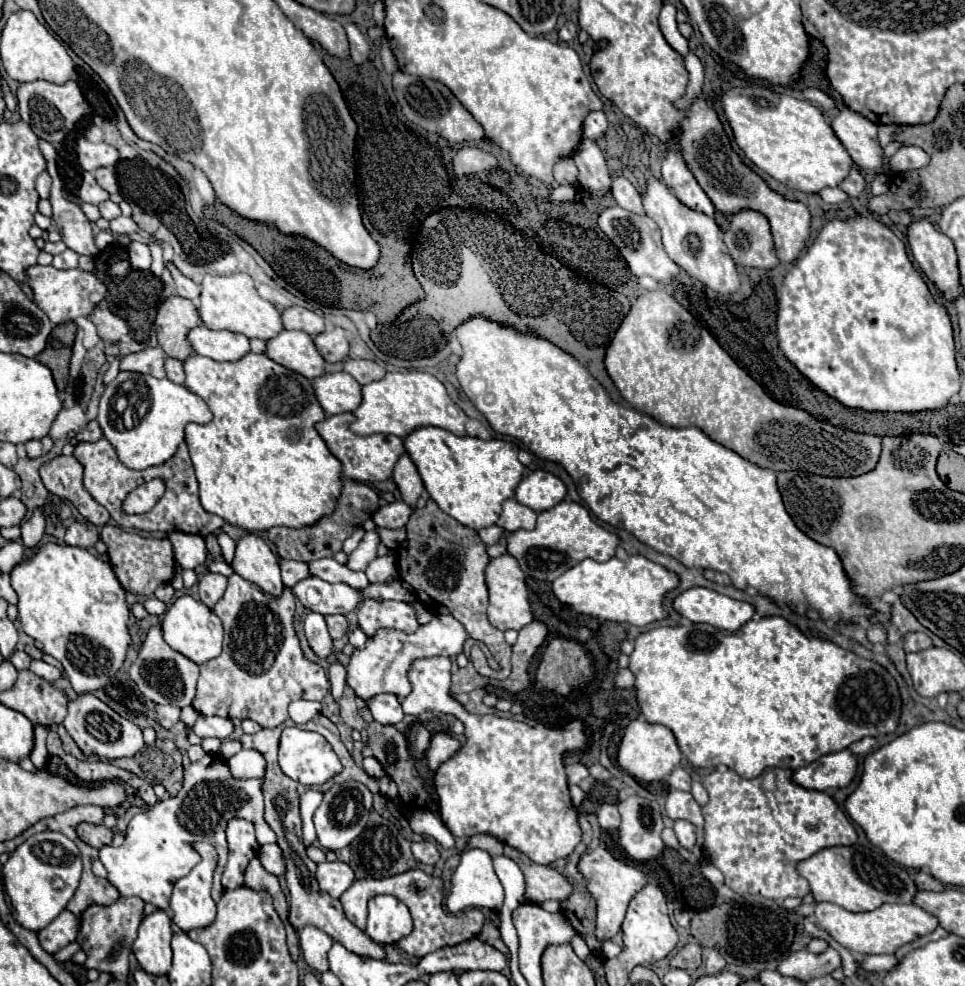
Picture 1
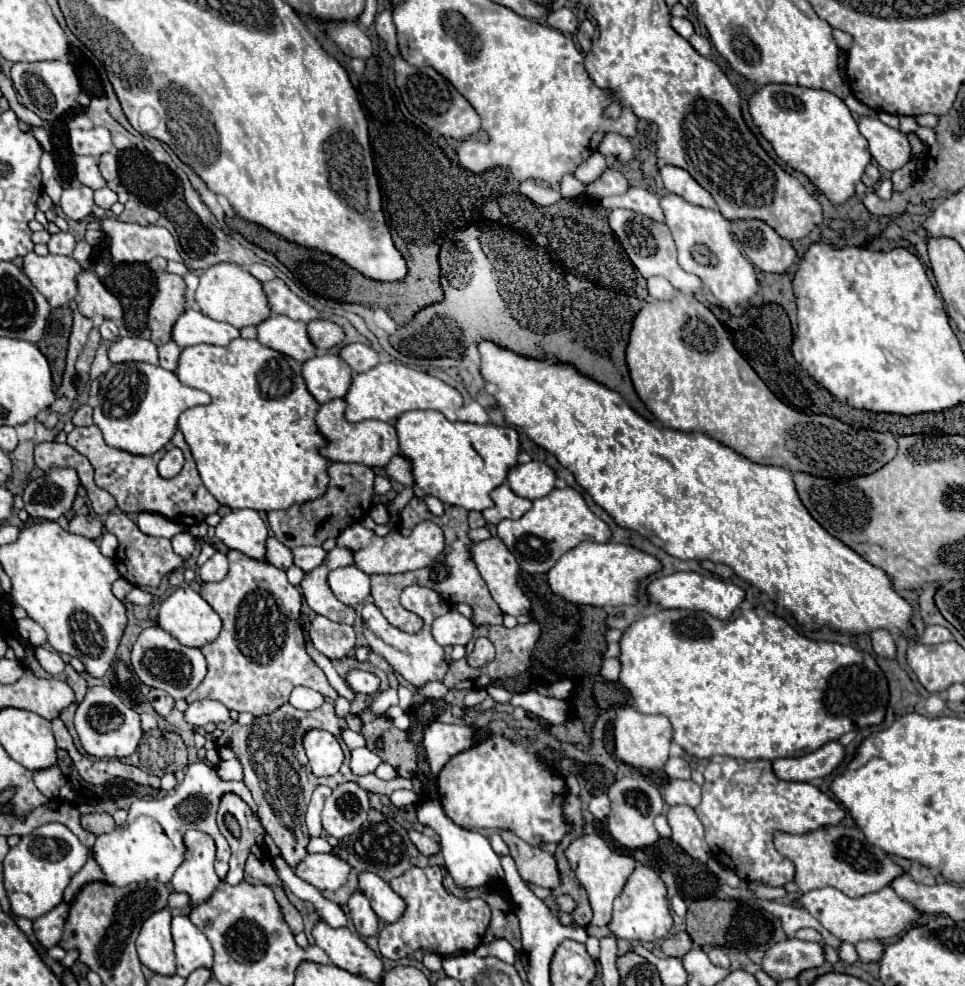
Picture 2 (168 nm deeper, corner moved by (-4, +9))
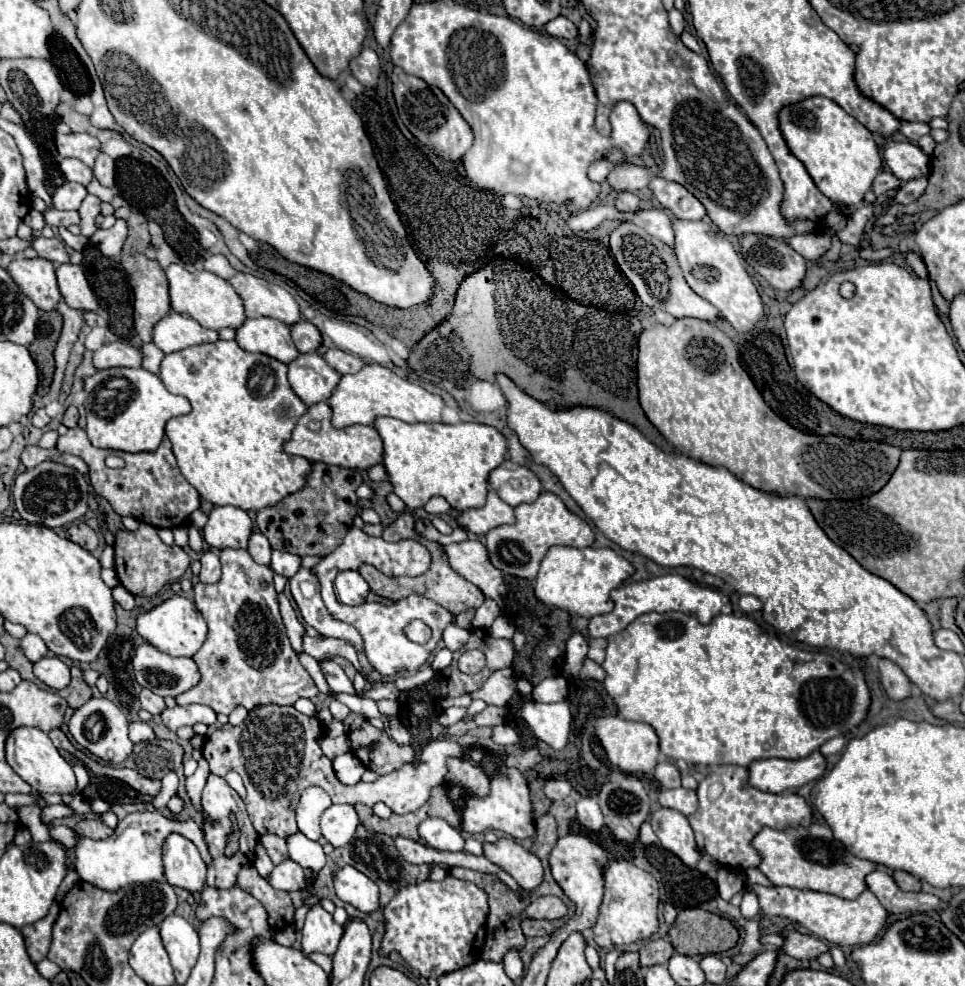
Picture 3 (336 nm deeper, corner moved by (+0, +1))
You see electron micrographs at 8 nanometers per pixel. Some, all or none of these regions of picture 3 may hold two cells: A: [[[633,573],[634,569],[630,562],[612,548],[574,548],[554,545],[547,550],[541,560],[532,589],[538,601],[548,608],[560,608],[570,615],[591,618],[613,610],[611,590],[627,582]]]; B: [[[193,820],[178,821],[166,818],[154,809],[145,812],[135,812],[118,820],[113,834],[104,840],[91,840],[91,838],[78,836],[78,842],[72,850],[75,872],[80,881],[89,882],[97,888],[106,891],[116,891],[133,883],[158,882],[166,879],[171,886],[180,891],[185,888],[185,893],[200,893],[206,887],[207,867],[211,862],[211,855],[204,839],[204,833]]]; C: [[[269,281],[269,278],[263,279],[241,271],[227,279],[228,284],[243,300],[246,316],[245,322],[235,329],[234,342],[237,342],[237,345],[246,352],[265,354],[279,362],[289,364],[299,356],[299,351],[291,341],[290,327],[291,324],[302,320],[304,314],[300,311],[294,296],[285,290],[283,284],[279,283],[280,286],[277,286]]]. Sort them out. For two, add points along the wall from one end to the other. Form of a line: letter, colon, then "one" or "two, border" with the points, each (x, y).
A: one
B: two, border (207, 865), (197, 848), (187, 837), (180, 833), (172, 832), (161, 845), (164, 878)
C: two, border (246, 318), (264, 315), (274, 317), (290, 326)

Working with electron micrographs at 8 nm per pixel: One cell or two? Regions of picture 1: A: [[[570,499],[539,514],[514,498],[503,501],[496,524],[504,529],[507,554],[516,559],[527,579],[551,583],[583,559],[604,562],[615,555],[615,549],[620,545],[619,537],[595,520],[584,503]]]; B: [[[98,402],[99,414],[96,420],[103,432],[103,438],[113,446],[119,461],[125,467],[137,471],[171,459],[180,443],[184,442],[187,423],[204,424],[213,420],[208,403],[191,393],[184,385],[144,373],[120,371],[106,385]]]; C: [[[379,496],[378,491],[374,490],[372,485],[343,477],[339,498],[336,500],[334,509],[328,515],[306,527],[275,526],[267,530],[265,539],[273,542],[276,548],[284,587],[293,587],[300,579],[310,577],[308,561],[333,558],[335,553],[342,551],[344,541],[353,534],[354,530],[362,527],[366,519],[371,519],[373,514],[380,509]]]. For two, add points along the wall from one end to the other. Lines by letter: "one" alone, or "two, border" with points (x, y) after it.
A: two, border (537, 514), (534, 526), (530, 529), (517, 528), (505, 533)
B: one
C: two, border (279, 558), (301, 560), (307, 564)

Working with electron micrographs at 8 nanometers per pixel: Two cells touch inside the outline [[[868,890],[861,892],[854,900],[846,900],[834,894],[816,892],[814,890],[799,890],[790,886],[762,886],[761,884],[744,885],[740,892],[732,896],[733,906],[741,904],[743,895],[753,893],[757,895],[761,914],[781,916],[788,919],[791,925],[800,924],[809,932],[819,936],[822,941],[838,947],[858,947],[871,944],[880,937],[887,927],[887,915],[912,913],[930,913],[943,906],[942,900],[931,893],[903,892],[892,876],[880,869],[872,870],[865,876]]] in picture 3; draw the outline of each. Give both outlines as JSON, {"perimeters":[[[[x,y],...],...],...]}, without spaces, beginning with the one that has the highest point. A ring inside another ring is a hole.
{"perimeters":[[[[880,869],[869,872],[865,884],[891,914],[930,913],[943,906],[942,900],[931,893],[903,892],[891,875]]],[[[761,884],[744,885],[740,892],[732,896],[733,906],[741,904],[743,895],[753,893],[757,895],[761,914],[768,916],[781,916],[788,919],[791,925],[800,924],[809,932],[819,936],[822,941],[838,947],[858,947],[871,944],[880,937],[887,927],[888,912],[877,900],[875,894],[869,890],[861,892],[854,900],[846,900],[834,894],[816,892],[814,890],[799,890],[790,886],[762,886]]]]}

